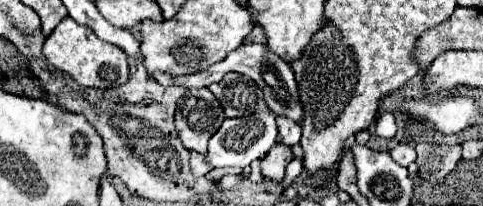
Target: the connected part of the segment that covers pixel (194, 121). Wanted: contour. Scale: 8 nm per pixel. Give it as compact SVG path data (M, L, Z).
M189 89L177 103L175 127L189 151L207 153L207 141L225 119L221 103L209 89Z

